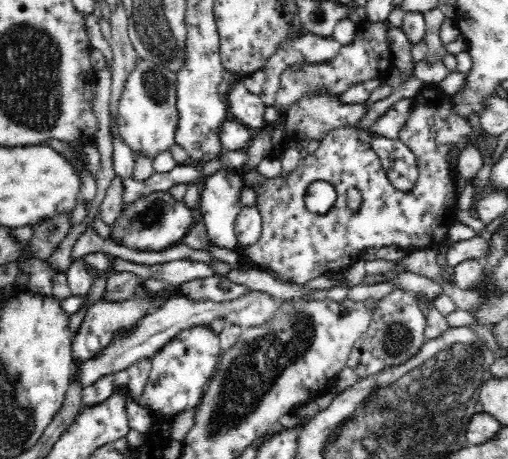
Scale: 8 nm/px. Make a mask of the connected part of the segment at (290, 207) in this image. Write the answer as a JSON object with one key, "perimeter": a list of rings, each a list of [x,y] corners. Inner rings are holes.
{"perimeter":[[[426,84],[420,93],[409,100],[409,115],[405,123],[401,125],[398,139],[402,140],[414,153],[417,160],[420,177],[416,185],[409,191],[395,189],[392,181],[386,176],[384,167],[378,155],[372,150],[370,135],[356,127],[338,127],[320,140],[320,147],[315,153],[300,159],[298,166],[288,177],[274,177],[266,179],[258,173],[258,167],[252,167],[248,173],[244,173],[241,179],[244,186],[252,189],[256,195],[256,209],[262,218],[262,229],[257,243],[250,246],[238,247],[237,258],[239,259],[238,270],[241,263],[252,265],[253,269],[270,267],[274,273],[278,273],[282,279],[288,279],[296,284],[304,284],[312,279],[327,275],[327,277],[342,277],[346,271],[359,259],[367,255],[370,250],[383,250],[390,247],[394,251],[411,254],[420,250],[436,250],[437,245],[444,242],[454,233],[459,233],[459,224],[456,220],[456,197],[455,176],[458,173],[457,160],[461,152],[472,145],[474,127],[468,117],[460,117],[454,111],[451,96],[443,91],[439,84]],[[321,180],[330,183],[337,192],[337,200],[334,207],[328,213],[315,214],[308,211],[305,206],[304,195],[310,183]],[[352,190],[360,191],[362,203],[357,212],[350,211],[347,206],[347,195]]]}

